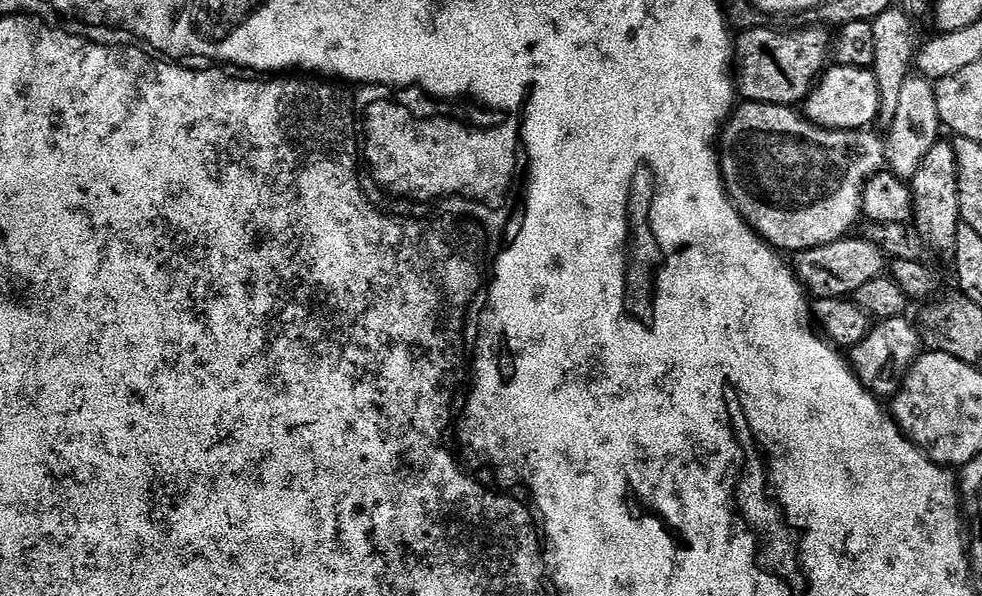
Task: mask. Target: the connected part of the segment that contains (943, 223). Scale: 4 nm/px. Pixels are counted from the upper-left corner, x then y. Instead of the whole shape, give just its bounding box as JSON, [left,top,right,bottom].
[910,142,962,253]

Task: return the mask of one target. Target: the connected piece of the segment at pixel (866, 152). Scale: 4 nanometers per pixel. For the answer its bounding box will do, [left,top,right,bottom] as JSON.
[718,102,886,254]

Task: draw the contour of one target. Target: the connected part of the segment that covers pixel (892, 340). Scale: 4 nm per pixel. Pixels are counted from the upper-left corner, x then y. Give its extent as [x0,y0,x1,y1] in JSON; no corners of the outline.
[850,316,922,398]

